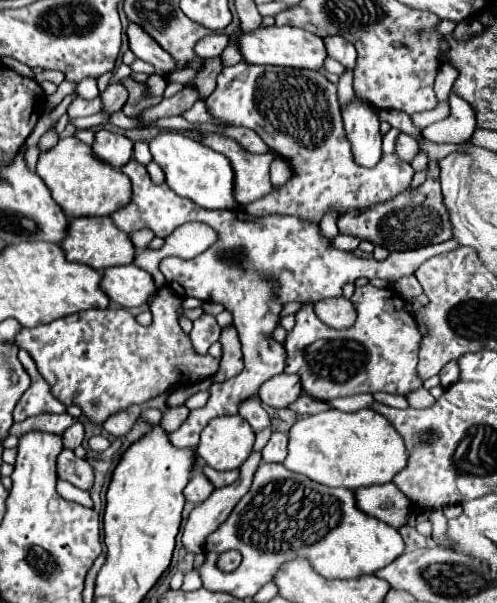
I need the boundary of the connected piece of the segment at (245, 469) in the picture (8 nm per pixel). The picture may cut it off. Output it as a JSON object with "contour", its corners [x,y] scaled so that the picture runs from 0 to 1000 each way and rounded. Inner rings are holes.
{"contour":[[[507,750],[503,760],[483,773],[483,793],[451,809],[435,809],[419,829],[398,836],[370,872],[366,886],[366,909],[386,919],[410,915],[410,896],[423,889],[471,846],[471,839],[483,833],[483,826],[503,813],[511,783],[523,769],[527,756],[519,750]]]}

